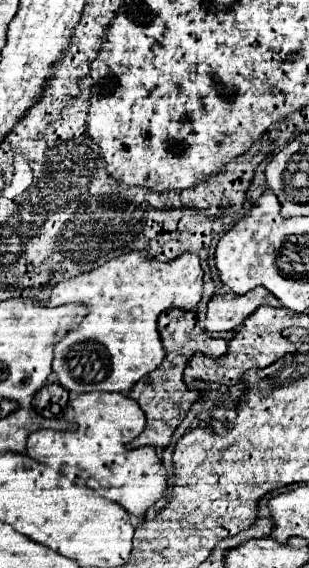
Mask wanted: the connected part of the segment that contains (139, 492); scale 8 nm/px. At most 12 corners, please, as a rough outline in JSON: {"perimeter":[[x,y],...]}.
{"perimeter":[[124,393],[70,397],[78,429],[40,429],[26,455],[142,519],[168,473],[130,449],[146,417]]}

